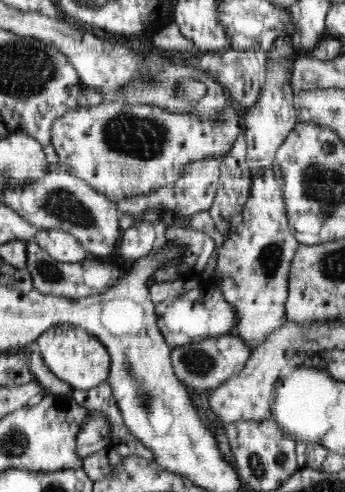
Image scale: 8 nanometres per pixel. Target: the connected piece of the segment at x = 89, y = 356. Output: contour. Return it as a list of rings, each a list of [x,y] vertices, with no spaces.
[[[68,323],[58,324],[43,332],[37,343],[46,367],[73,389],[91,390],[109,378],[111,356],[106,346],[84,328]]]

